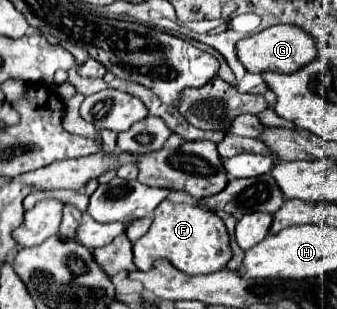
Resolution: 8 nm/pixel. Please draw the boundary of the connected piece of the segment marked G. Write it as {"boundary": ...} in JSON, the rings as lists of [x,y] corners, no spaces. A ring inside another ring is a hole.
{"boundary":[[[277,24],[277,26],[271,26],[271,28],[257,32],[255,36],[239,40],[237,42],[237,56],[247,72],[291,74],[291,72],[297,72],[299,68],[303,68],[305,64],[309,64],[317,56],[317,48],[315,48],[315,40],[307,32],[303,32],[301,28],[289,26],[289,24]]]}

